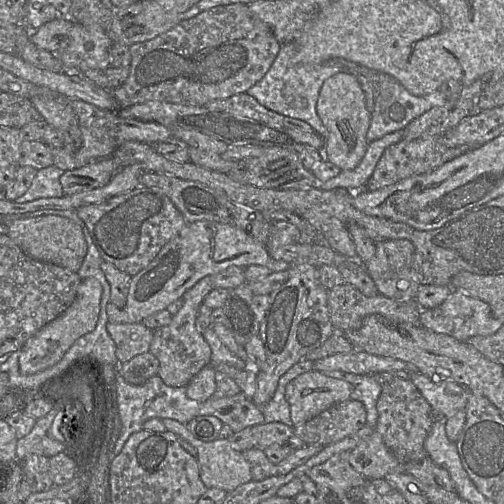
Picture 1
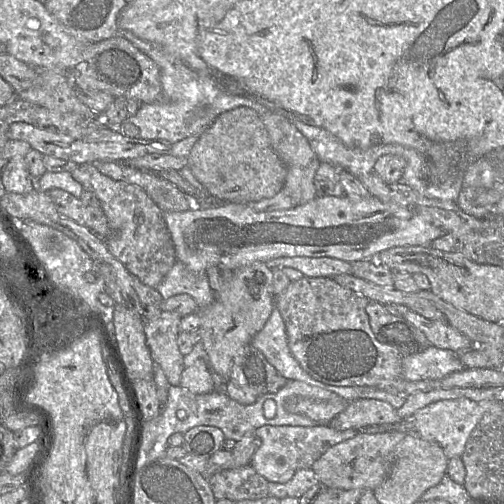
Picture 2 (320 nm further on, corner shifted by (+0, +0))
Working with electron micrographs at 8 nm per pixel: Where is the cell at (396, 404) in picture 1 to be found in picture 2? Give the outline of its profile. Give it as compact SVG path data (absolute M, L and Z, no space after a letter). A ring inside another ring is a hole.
M303 277L291 281L286 289L275 296L275 305L284 322L288 346L301 368L313 379L332 386L377 387L382 382L402 377L402 357L397 349L380 342L369 324L366 306L369 300L342 287L330 277Z

